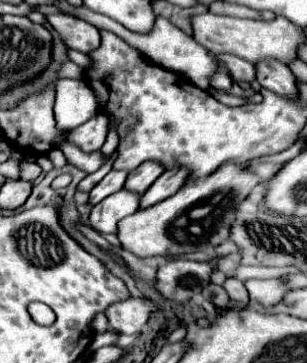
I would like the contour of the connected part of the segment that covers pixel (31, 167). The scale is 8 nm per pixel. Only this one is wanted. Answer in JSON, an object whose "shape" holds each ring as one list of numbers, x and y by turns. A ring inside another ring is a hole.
{"shape":[[25,158,19,160,19,168,21,168,21,174,19,174,21,180,31,180,31,182,33,182,33,180,41,174,39,164,37,164,37,162,29,162,29,160,25,160]]}

